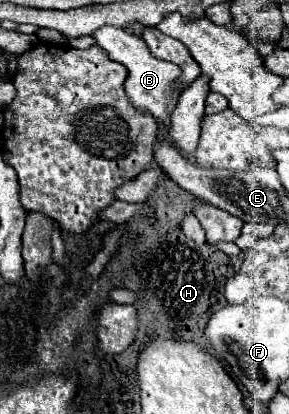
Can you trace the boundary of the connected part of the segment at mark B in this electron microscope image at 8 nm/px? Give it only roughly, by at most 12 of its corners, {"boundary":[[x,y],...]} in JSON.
{"boundary":[[102,26],[92,38],[128,70],[132,104],[164,124],[180,68],[142,38]]}

